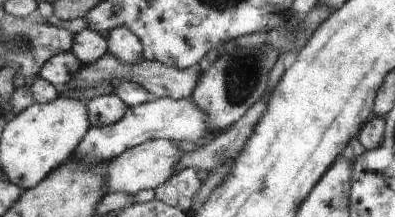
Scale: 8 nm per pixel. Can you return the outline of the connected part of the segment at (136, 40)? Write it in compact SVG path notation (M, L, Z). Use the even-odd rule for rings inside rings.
M118 27L109 35L111 53L126 65L136 65L146 60L145 45L137 33L130 27Z

